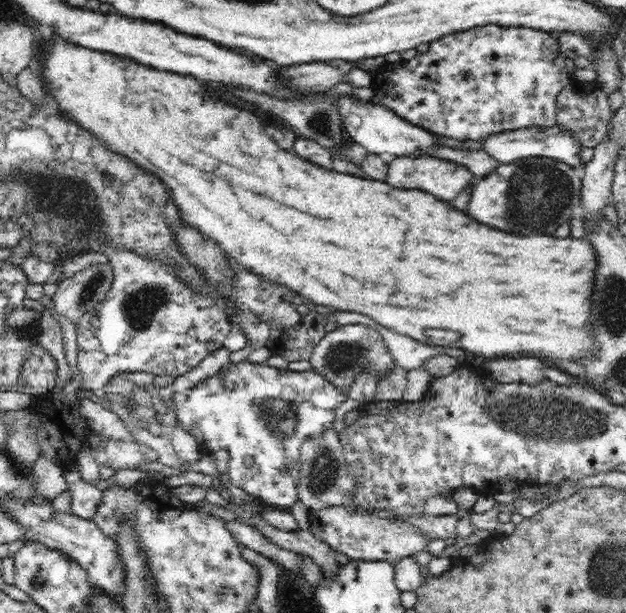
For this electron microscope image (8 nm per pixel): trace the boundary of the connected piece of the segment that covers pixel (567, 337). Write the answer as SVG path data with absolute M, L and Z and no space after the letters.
M53 38L51 41L51 46L49 47L49 54L46 54L45 60L43 60L43 73L44 79L47 82L47 87L49 91L53 94L54 101L58 104L64 113L70 114L74 120L77 120L81 126L90 129L94 135L100 135L100 139L104 139L106 143L112 143L112 147L116 151L122 151L124 155L132 155L132 159L136 159L136 163L143 164L144 167L152 167L152 171L156 171L156 175L160 175L162 179L168 181L168 187L170 189L172 198L175 200L175 205L179 207L179 211L182 211L183 218L187 219L187 223L191 223L194 227L197 227L204 235L210 239L215 239L218 243L232 256L232 260L236 262L241 267L247 268L258 275L263 275L264 277L269 277L272 281L276 283L283 283L288 287L291 287L294 291L309 297L314 303L320 305L333 305L338 309L344 311L358 312L369 315L374 323L385 325L389 327L390 330L397 331L399 334L408 335L416 341L421 341L422 343L427 343L432 347L444 347L448 351L455 350L467 350L472 354L480 354L484 357L490 358L504 358L504 357L516 357L516 353L520 353L518 356L523 356L522 353L530 353L530 355L540 355L542 360L546 362L546 357L554 357L554 359L560 359L560 361L566 361L566 363L586 363L588 359L598 359L599 355L603 353L602 347L596 347L596 331L592 329L590 325L590 311L592 311L592 303L594 303L594 289L596 289L596 269L599 269L598 263L600 262L600 251L596 249L594 243L585 236L583 238L577 239L576 237L554 237L554 235L514 235L514 233L506 233L506 231L498 231L494 227L488 227L484 223L478 223L476 219L472 219L470 215L466 215L464 211L458 211L456 206L452 204L452 201L444 201L438 199L436 196L429 194L427 191L420 190L405 190L392 187L386 183L384 180L371 180L370 178L361 178L358 176L353 176L350 174L344 174L336 172L336 170L325 170L320 166L314 166L309 161L304 161L300 159L296 153L288 153L288 151L280 151L280 147L276 145L276 142L272 140L270 134L268 134L264 123L248 113L248 111L240 111L236 107L230 107L230 105L224 105L221 101L215 100L210 97L210 94L206 94L204 91L204 85L201 81L192 75L182 75L174 72L160 71L149 66L140 65L132 61L130 58L121 58L120 56L115 56L114 54L105 54L98 51L90 51L82 47L77 47L76 45L67 44L63 40Z

